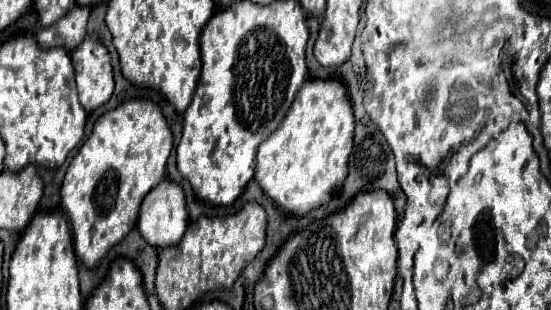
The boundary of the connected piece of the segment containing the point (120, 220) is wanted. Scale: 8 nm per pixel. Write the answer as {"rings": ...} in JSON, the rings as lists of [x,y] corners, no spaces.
{"rings":[[[130,99],[116,109],[106,111],[94,125],[92,135],[80,145],[72,157],[62,181],[62,207],[74,231],[74,249],[86,267],[98,265],[108,249],[120,243],[136,225],[138,209],[144,195],[166,177],[166,161],[172,151],[172,131],[162,115],[162,107],[150,99]]]}

